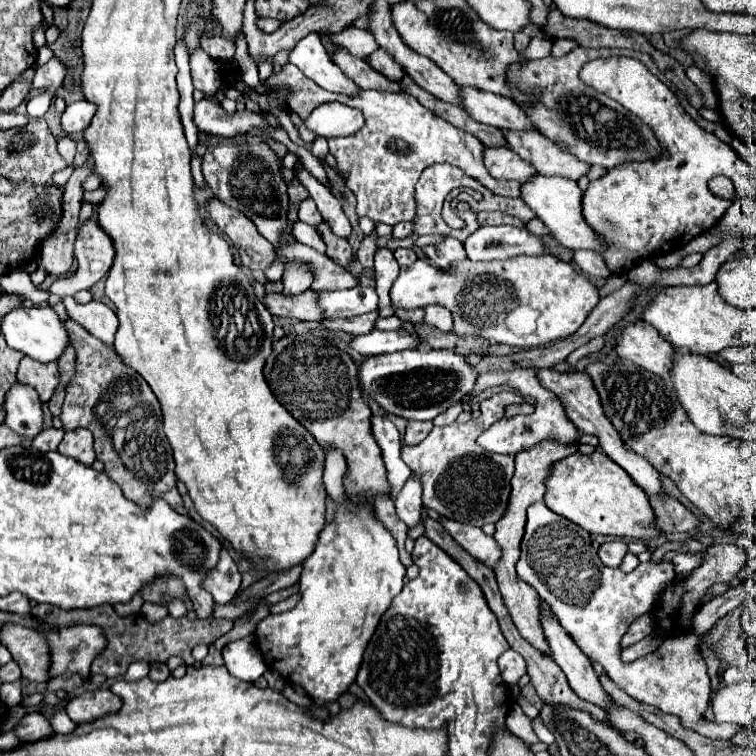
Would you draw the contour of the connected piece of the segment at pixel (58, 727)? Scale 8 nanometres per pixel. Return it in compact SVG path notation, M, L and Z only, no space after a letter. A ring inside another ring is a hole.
M57 711L53 717L49 717L49 721L51 721L55 733L59 731L61 735L69 735L69 733L73 733L73 729L77 727L77 723L73 723L73 721L67 717L65 711Z

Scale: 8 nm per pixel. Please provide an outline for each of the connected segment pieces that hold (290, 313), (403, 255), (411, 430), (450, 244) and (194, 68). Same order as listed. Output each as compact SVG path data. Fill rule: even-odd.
M305 291L297 297L285 297L281 293L267 295L263 299L271 315L277 317L293 317L299 321L323 321L323 309L319 309L319 299L315 291Z
M395 249L395 259L399 265L411 265L417 259L417 253L413 249Z
M409 421L407 433L405 433L405 443L407 445L421 443L429 435L431 429L433 429L433 423L431 421Z
M447 237L439 247L425 247L423 251L433 261L433 265L437 265L439 269L447 269L447 271L453 271L455 261L467 257L463 243L453 237Z
M197 47L191 53L191 77L193 77L193 85L195 89L205 91L205 99L215 101L213 95L217 93L217 89L221 87L221 79L219 79L219 71L215 67L215 61L201 49Z

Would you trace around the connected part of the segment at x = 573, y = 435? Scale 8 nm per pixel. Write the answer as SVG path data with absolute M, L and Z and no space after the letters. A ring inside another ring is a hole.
M539 387L537 391L537 407L535 407L535 413L531 415L517 415L513 419L501 419L497 423L493 423L479 439L477 443L491 451L491 453L519 453L523 449L529 449L533 445L537 445L539 441L543 439L555 439L555 441L563 441L563 443L573 443L577 441L579 433L577 433L577 427L567 421L567 415L565 415L565 409L561 405L561 401L555 397L555 393L547 391L545 387Z

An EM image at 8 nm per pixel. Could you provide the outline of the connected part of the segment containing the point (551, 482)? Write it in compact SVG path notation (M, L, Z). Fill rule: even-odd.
M595 449L591 455L573 453L557 461L545 479L545 489L543 503L589 533L635 537L643 541L661 533L655 527L655 515L643 489L639 489L639 485L635 485L631 477L627 477L627 473L623 473L623 469L619 469L619 465L615 465L615 461L611 461L601 449Z

